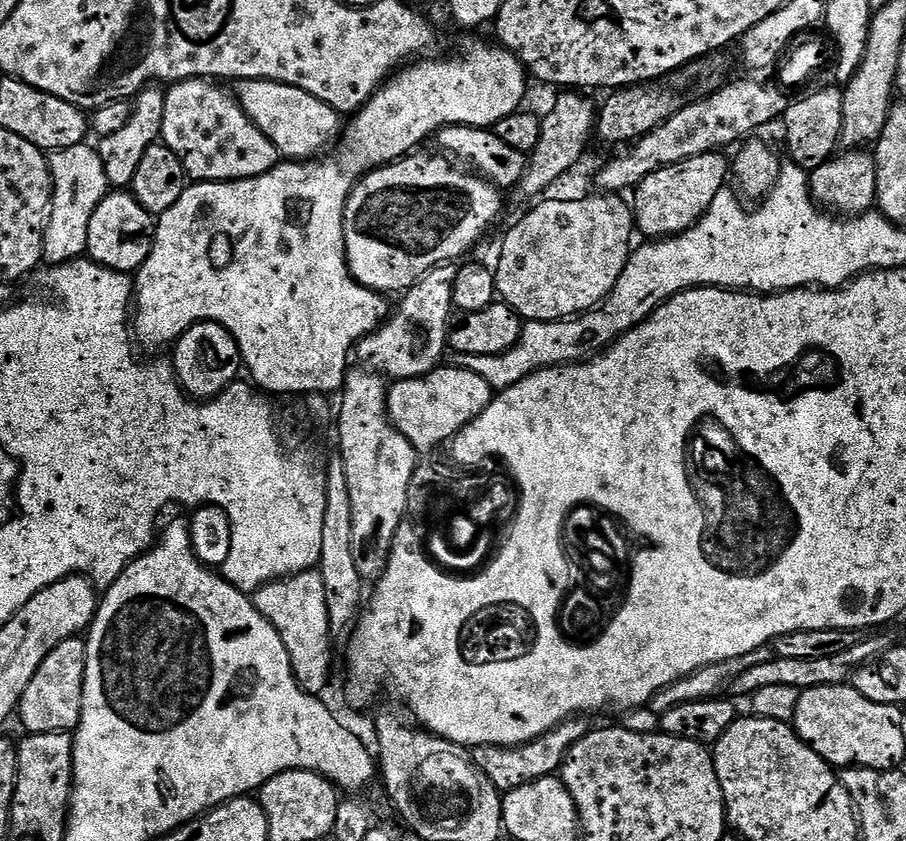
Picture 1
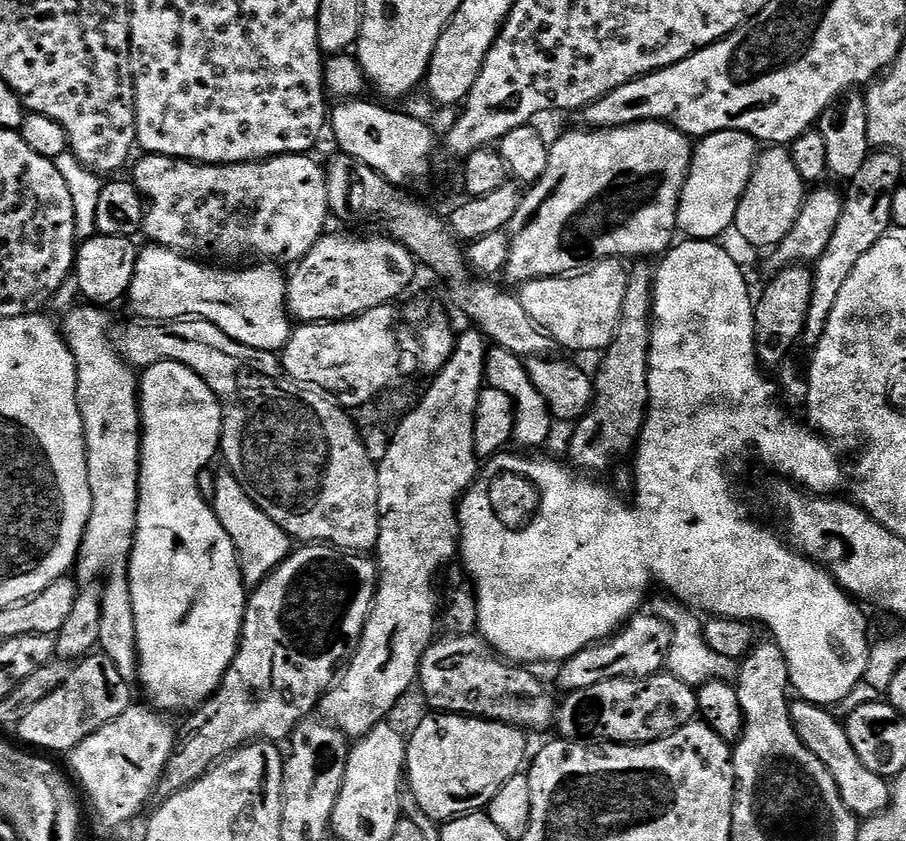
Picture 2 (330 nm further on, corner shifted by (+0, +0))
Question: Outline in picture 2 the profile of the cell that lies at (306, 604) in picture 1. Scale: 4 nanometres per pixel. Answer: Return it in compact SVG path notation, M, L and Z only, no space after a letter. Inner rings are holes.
M222 468L219 474L215 475L212 505L215 516L230 535L231 541L234 542L245 589L256 588L287 556L291 555L291 537L287 536L268 515L263 514L262 510L258 510L250 502L241 484L226 468Z

